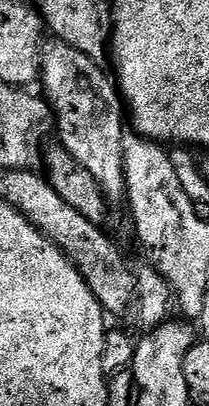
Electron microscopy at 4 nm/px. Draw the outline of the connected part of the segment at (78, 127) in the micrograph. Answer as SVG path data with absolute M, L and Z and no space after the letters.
M54 43L42 54L40 85L46 88L44 97L52 110L53 120L58 120L57 140L74 156L76 163L85 167L92 174L92 179L100 183L106 197L118 203L126 196L126 141L122 137L124 102L111 74L109 77L106 71L71 45Z

